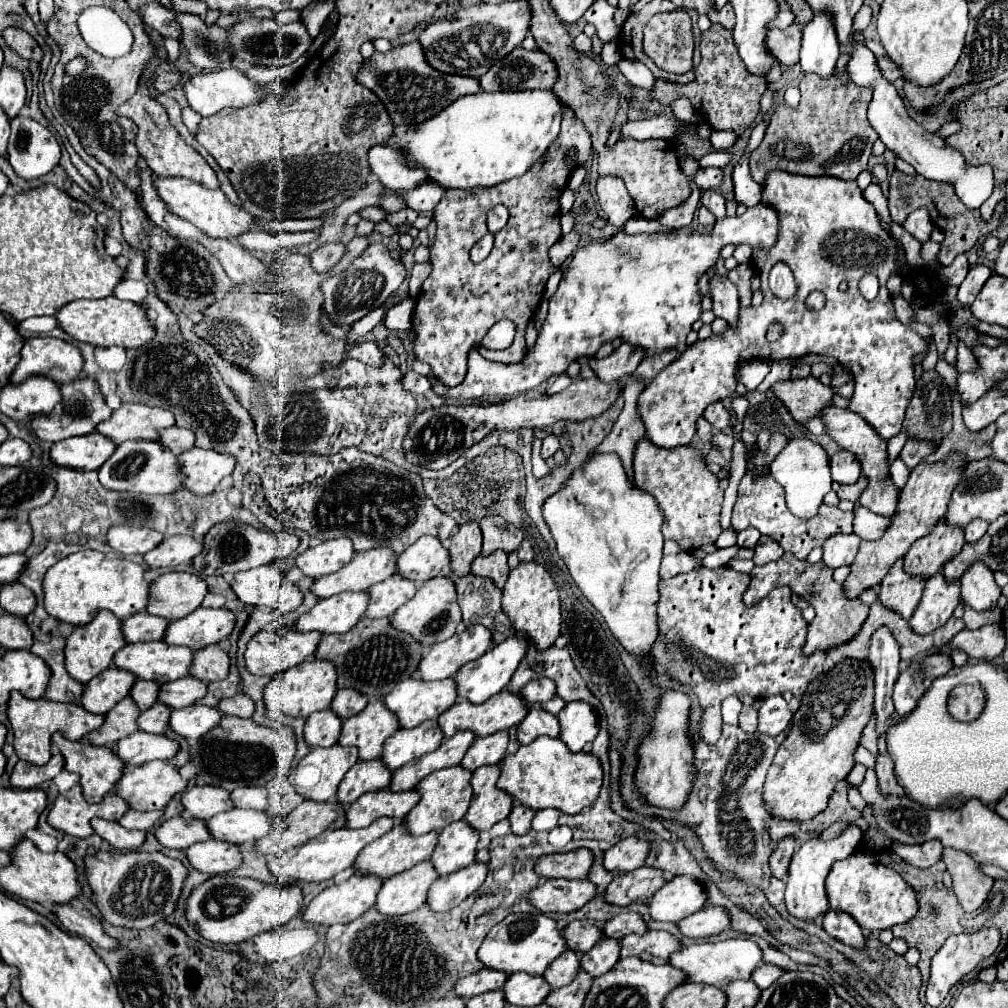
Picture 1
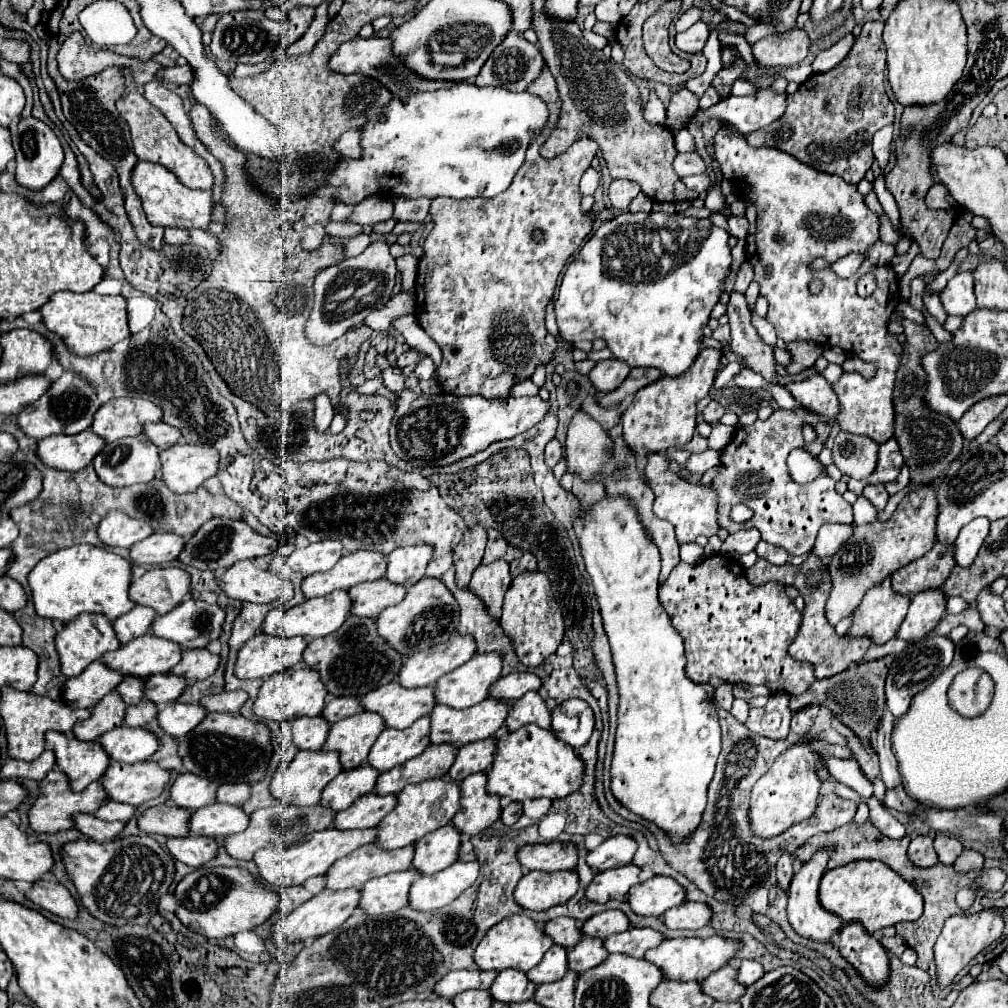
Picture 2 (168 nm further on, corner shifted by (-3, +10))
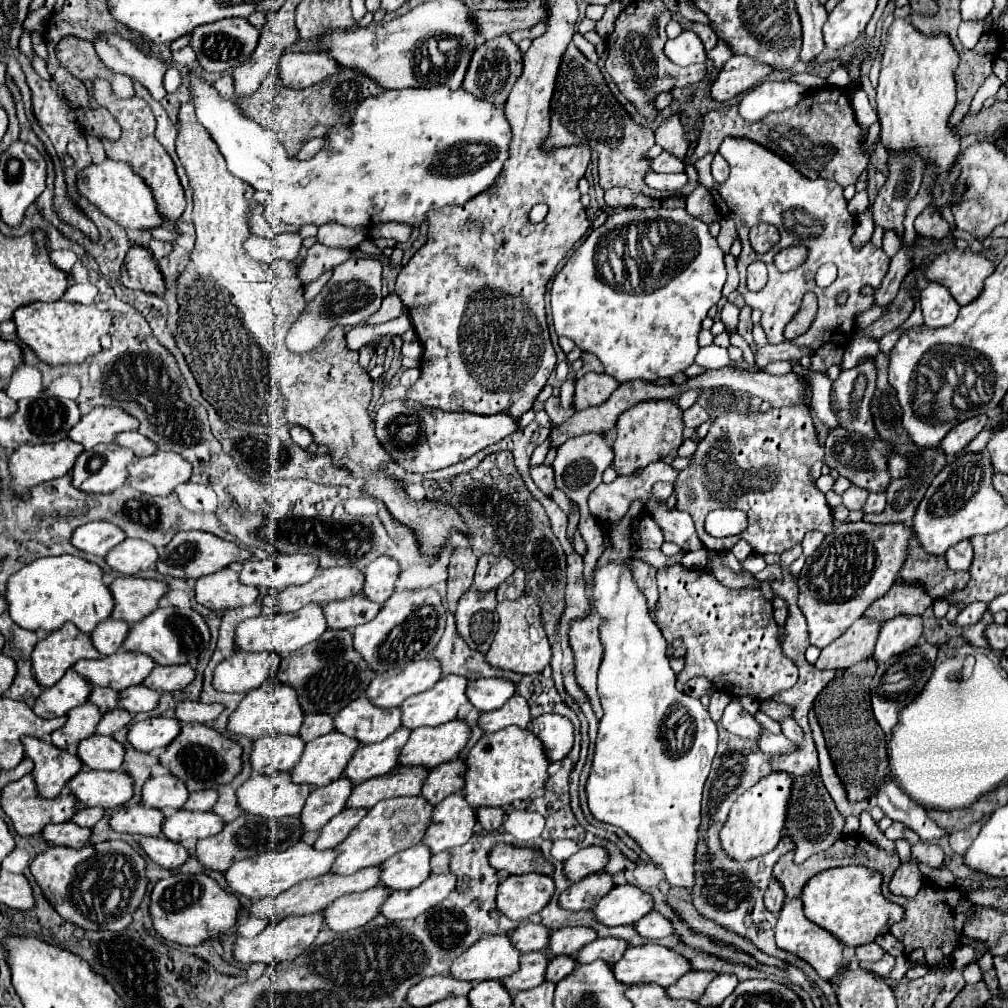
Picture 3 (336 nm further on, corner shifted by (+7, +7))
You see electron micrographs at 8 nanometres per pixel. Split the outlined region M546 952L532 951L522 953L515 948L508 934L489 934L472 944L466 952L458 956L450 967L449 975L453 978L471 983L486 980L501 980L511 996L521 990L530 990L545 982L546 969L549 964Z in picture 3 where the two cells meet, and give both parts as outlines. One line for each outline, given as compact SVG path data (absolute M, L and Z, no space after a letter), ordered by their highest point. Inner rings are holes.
M489 934L454 960L449 975L471 983L503 981L521 968L521 954L508 934Z
M532 951L521 954L521 968L518 972L503 979L511 996L521 990L530 990L545 982L546 969L549 964L549 955L546 952Z

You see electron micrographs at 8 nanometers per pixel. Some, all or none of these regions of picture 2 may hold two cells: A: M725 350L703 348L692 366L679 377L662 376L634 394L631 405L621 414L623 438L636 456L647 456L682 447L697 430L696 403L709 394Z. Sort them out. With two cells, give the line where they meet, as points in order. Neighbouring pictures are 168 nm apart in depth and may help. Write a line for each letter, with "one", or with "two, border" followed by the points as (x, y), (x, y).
A: one

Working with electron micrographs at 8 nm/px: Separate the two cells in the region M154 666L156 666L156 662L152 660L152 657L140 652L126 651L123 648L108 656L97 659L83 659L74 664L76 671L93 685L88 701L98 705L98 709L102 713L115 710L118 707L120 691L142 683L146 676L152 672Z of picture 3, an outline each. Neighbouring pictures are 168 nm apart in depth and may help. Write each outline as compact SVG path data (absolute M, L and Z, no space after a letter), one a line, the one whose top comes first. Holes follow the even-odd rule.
M119 649L114 654L97 659L83 659L74 664L77 672L88 679L93 687L110 687L120 691L142 683L152 672L156 662L140 652Z
M92 687L88 701L98 705L102 713L115 710L118 707L119 692L110 687Z

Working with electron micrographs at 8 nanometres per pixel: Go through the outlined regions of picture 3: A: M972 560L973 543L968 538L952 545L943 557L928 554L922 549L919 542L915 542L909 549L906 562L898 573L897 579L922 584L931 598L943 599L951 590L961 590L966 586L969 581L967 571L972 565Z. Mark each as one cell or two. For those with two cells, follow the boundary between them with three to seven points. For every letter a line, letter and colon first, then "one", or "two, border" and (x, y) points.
A: two, border (943, 556), (945, 563), (952, 569), (966, 571)

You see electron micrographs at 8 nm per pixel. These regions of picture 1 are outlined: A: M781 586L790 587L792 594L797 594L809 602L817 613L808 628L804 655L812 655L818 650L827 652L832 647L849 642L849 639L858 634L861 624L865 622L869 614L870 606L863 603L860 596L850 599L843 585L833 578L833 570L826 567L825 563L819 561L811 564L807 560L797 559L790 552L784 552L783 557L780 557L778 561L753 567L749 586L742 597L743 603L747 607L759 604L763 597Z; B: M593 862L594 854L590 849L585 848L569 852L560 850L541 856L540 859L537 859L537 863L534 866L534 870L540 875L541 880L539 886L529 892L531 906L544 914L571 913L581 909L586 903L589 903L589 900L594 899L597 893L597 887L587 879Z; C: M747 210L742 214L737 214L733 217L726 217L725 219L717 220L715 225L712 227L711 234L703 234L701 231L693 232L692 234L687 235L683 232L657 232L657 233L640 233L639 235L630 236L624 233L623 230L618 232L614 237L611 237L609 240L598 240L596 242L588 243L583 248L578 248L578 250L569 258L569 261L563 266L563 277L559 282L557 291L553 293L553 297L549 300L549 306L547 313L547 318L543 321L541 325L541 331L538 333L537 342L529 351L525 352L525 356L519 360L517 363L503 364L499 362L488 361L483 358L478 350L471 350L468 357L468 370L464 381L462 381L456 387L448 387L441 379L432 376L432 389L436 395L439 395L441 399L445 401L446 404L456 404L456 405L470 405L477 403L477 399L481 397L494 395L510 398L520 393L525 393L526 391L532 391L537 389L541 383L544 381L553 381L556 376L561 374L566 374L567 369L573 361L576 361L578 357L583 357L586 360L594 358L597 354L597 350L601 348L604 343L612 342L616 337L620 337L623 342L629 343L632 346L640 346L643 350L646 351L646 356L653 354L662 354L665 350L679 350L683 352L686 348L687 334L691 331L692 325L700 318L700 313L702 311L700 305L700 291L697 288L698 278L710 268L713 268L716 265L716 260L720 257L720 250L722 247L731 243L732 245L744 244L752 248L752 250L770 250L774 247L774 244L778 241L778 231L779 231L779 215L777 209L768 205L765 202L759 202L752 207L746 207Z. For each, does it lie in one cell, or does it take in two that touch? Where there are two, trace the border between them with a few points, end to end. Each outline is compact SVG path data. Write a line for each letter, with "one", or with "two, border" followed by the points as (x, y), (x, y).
A: one
B: two, border (541, 879), (560, 877), (586, 879)
C: one

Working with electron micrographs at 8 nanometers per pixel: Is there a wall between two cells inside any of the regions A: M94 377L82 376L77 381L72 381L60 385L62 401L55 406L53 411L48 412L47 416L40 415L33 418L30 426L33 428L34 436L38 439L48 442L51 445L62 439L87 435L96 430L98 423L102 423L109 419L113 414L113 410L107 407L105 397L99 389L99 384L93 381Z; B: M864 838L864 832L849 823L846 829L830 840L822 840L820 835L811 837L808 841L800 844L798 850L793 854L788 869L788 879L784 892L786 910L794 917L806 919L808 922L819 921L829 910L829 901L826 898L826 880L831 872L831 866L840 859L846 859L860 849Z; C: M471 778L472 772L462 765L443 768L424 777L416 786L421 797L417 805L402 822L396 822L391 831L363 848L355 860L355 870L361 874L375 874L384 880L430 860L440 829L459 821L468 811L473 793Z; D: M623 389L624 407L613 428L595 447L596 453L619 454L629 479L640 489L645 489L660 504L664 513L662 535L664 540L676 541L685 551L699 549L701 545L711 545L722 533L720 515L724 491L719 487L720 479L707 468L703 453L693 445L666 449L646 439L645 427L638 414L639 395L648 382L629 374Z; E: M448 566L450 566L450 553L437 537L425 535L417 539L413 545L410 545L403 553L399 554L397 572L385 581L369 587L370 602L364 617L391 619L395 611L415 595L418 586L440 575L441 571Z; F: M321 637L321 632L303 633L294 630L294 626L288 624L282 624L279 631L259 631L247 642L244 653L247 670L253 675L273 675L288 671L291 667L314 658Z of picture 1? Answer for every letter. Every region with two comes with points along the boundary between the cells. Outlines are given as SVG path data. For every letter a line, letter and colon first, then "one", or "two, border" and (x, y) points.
A: one
B: one
C: two, border (402, 822), (405, 824), (405, 828), (412, 834), (428, 833), (431, 830), (437, 832)
D: two, border (644, 436), (635, 444), (632, 452), (633, 480)
E: two, border (397, 573), (408, 578), (418, 585)
F: one

